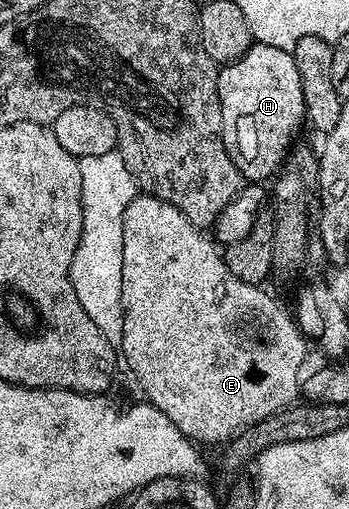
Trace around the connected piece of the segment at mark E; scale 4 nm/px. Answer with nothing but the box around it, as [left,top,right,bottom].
[120,193,308,444]

